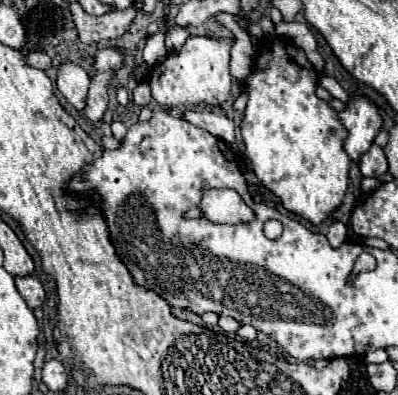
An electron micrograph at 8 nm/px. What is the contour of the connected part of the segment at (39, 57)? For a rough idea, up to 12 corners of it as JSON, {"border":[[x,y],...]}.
{"border":[[29,52],[23,56],[27,66],[47,70],[51,58],[45,52]]}

